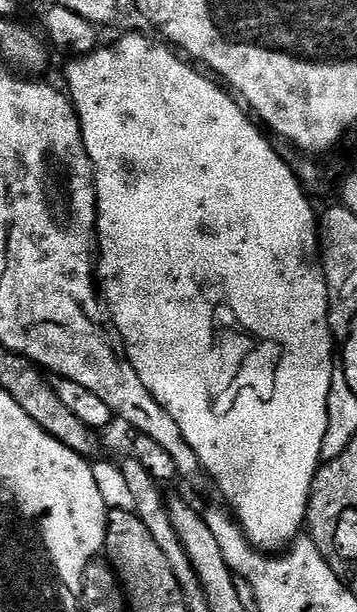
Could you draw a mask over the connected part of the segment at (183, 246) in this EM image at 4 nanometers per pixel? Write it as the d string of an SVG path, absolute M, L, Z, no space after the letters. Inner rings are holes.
M125 34L114 46L102 45L100 48L90 52L90 54L74 57L70 61L73 63L65 70L65 82L69 85L67 93L70 102L73 103L73 111L76 112L77 120L81 125L85 151L93 165L93 186L97 189L96 249L99 251L99 282L103 287L103 301L108 309L110 318L113 319L113 325L117 328L123 353L135 368L139 380L143 380L143 388L147 388L147 392L151 392L151 396L155 396L155 400L159 400L159 404L171 416L171 420L175 420L175 424L179 424L179 432L183 432L187 444L191 444L195 456L199 456L202 471L206 475L209 473L213 477L214 484L225 493L225 498L229 501L227 503L228 509L239 523L241 529L244 530L245 537L249 539L254 547L263 552L277 552L282 548L288 547L293 539L302 533L303 527L306 525L309 516L309 493L313 487L317 471L323 462L321 456L323 452L323 436L327 436L331 376L335 369L335 358L333 362L335 339L333 333L329 331L329 289L325 283L325 271L321 268L321 259L319 257L319 218L315 210L313 214L313 206L309 203L308 196L305 195L306 187L299 181L294 167L292 165L289 167L281 159L280 152L261 135L262 127L246 113L242 103L224 85L218 84L208 73L202 72L196 65L190 64L180 53L170 49L164 41L156 41L152 42L145 34Z

